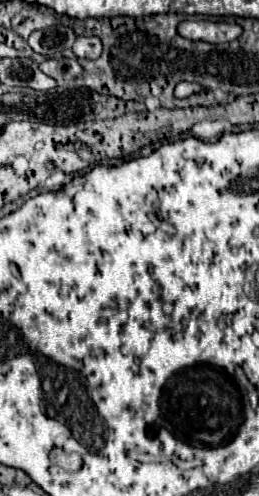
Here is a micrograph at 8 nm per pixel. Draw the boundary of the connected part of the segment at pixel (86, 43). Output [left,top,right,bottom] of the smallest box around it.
[73,36,103,60]

